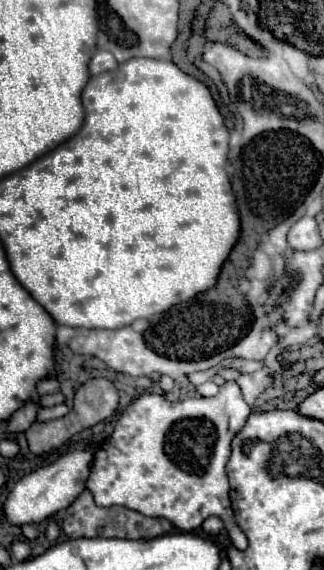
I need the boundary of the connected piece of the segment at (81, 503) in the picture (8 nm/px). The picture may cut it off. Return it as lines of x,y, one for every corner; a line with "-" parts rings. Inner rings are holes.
83,490
77,500
65,510
63,516
63,532
67,538
155,538
167,532
173,532
173,526
167,520
147,518
135,510
111,506
111,508
99,508
93,502
93,496
89,490

